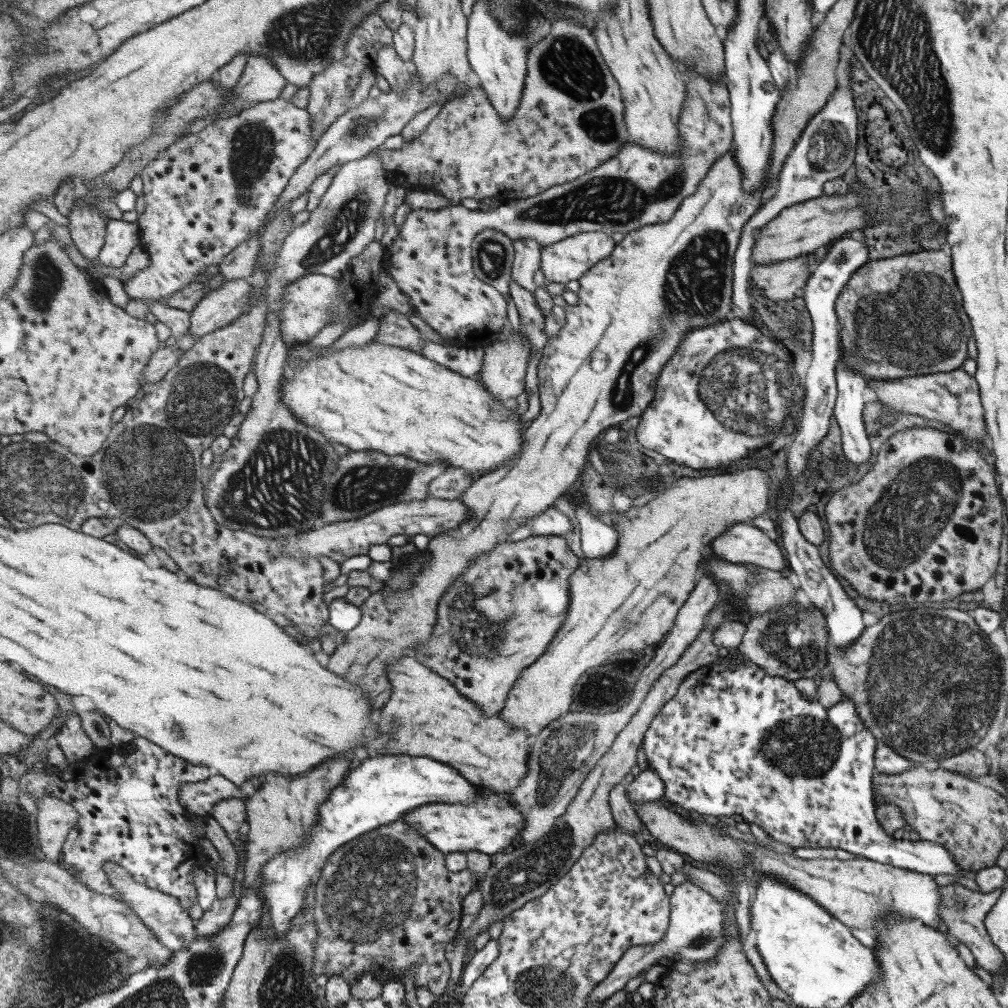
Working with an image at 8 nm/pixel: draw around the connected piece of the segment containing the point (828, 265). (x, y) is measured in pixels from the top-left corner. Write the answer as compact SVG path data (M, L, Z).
M849 236L839 238L828 251L823 251L821 260L813 268L811 276L805 282L803 288L803 301L805 309L809 312L813 331L811 346L811 362L805 376L797 380L796 386L805 390L803 408L799 422L799 430L789 445L789 456L787 456L787 478L795 480L801 476L806 469L808 456L816 448L829 429L834 400L836 399L836 382L834 379L834 368L836 360L840 355L839 349L839 324L834 314L834 301L851 273L867 262L867 247L863 241L855 241Z

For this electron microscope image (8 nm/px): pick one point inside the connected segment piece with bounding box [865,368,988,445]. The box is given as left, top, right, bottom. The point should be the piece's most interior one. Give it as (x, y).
(951, 397)

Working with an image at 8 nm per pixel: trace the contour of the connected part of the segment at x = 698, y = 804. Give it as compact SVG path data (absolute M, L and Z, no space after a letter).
M717 657L715 660L696 668L679 683L675 694L656 712L653 720L645 730L643 738L640 740L643 755L647 760L647 767L659 777L663 783L662 800L666 804L675 804L681 810L687 812L696 812L698 815L719 817L719 816L740 816L744 822L755 824L770 838L774 838L781 844L789 844L793 849L796 848L841 848L845 852L857 854L879 864L890 864L895 868L904 868L905 870L914 870L921 874L949 874L949 876L960 876L962 868L955 862L955 859L943 850L941 845L931 841L918 839L910 841L904 837L902 839L893 839L885 834L883 828L875 819L875 808L873 798L872 779L875 774L873 768L873 752L877 743L876 738L870 733L870 730L860 721L857 716L855 705L851 700L842 696L839 702L832 707L822 710L818 701L807 697L794 687L792 681L781 677L769 676L762 668L759 668L751 661L742 661L735 668L730 669L728 663L730 660L726 657Z

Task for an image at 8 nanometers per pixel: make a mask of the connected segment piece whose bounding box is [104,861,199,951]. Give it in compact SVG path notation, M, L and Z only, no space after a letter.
M107 861L104 864L107 876L111 880L111 885L119 891L121 901L126 902L140 917L141 920L156 934L160 943L169 950L178 951L187 948L198 939L196 931L196 921L189 916L179 898L173 898L169 894L163 894L159 890L153 890L141 882L137 882L126 868L114 862Z

